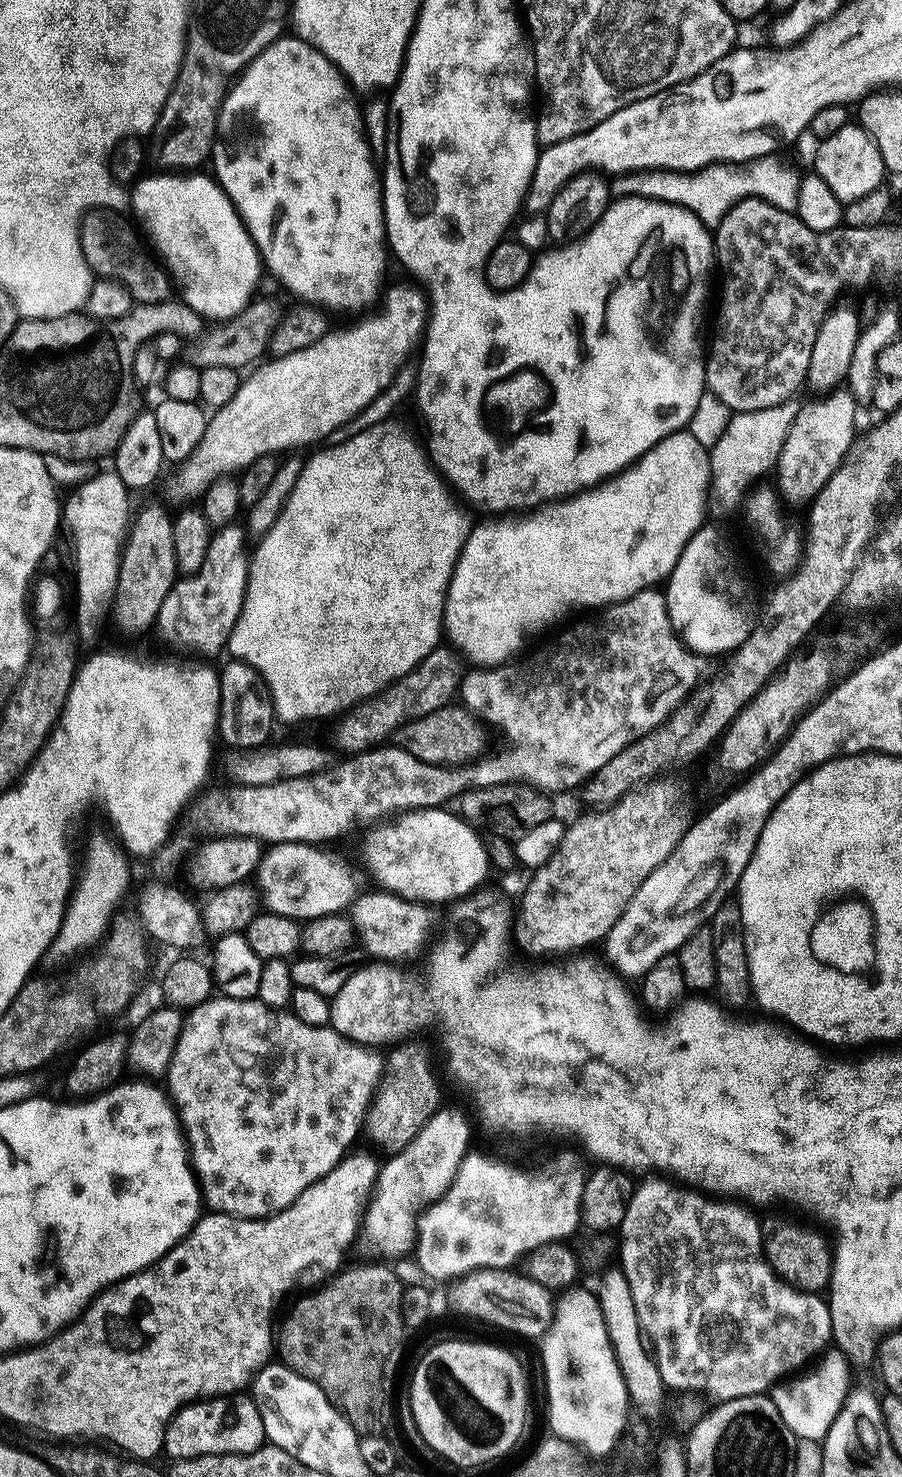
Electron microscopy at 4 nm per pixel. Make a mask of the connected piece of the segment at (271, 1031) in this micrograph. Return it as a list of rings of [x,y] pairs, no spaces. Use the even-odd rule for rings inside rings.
[[[217,995],[215,998],[209,998],[200,1007],[191,1009],[185,1015],[184,1029],[178,1038],[178,1046],[174,1046],[172,1061],[166,1073],[166,1091],[180,1117],[182,1135],[188,1145],[192,1171],[195,1172],[196,1182],[200,1185],[203,1203],[207,1207],[209,1204],[212,1207],[209,1209],[216,1214],[238,1216],[242,1220],[258,1220],[290,1206],[290,1202],[294,1202],[294,1198],[298,1198],[302,1190],[330,1174],[330,1170],[334,1170],[334,1166],[338,1166],[338,1162],[343,1160],[353,1147],[351,1144],[355,1142],[356,1135],[359,1132],[361,1135],[368,1106],[380,1084],[380,1077],[384,1075],[386,1060],[376,1051],[375,1047],[358,1044],[345,1036],[334,1034],[331,1027],[319,1028],[303,1024],[296,1016],[268,1008],[259,999],[235,1000],[229,996]]]

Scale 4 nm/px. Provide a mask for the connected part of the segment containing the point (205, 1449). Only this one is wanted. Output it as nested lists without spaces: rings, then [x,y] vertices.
[[[201,1398],[193,1403],[185,1404],[164,1429],[163,1455],[172,1456],[173,1461],[189,1460],[199,1456],[244,1456],[265,1447],[264,1427],[260,1412],[251,1399],[236,1400],[232,1398]]]

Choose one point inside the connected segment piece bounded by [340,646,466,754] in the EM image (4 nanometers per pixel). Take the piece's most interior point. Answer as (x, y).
(430, 686)

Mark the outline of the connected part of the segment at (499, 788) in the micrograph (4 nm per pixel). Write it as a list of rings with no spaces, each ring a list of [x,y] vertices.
[[[495,784],[489,788],[470,788],[466,792],[455,793],[450,808],[477,830],[519,838],[526,830],[534,830],[534,826],[542,826],[542,822],[553,819],[552,804],[548,800],[551,799],[545,793],[524,784]]]

